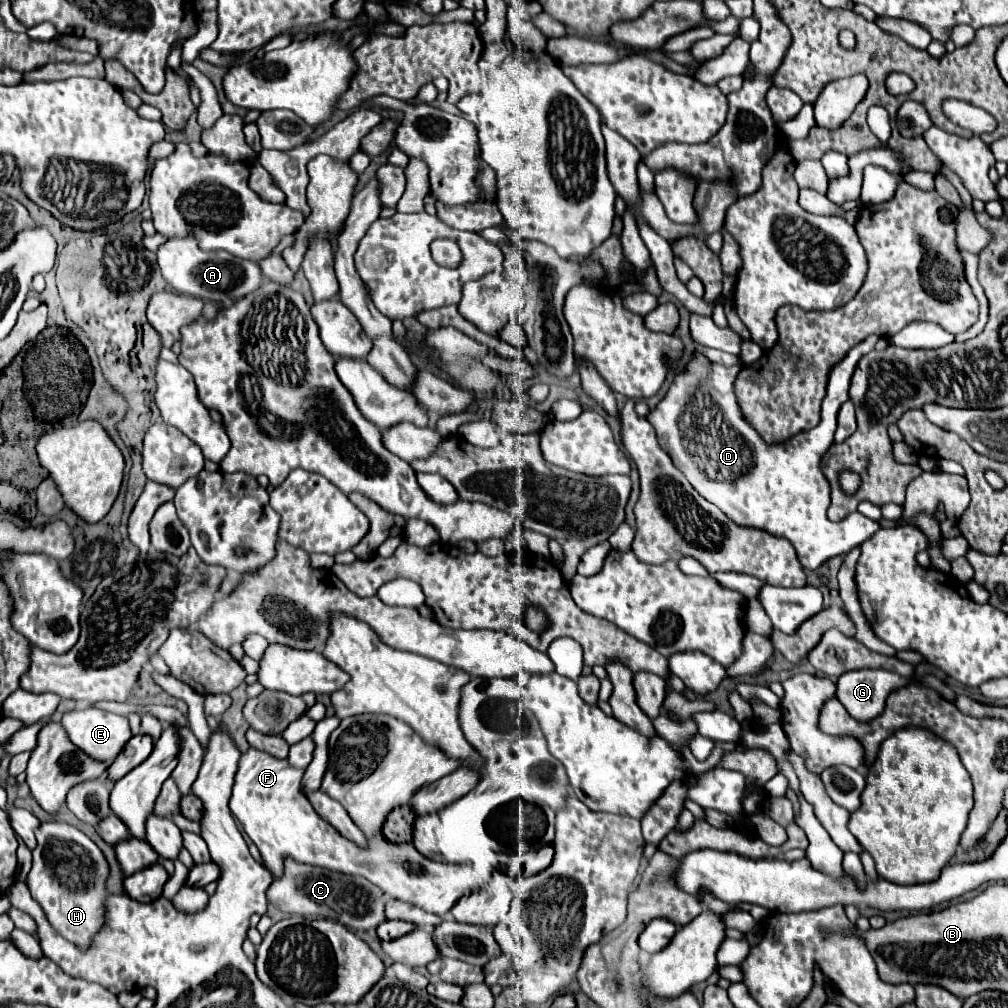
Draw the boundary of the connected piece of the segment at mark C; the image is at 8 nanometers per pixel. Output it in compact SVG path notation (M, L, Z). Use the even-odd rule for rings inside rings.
M286 858L284 874L280 878L272 876L272 880L274 884L270 884L270 892L266 892L266 896L268 896L268 902L282 912L330 918L354 930L376 928L386 920L382 890L372 882L368 882L366 878L332 872L332 870L310 866L310 864L298 864L296 860Z

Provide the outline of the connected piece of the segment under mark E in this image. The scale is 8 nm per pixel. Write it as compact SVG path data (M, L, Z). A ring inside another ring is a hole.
M84 708L84 710L72 710L68 714L64 714L62 718L62 726L68 732L70 740L84 750L88 756L96 758L96 760L104 760L104 762L112 762L114 756L118 756L118 752L126 746L126 742L132 738L130 732L130 724L126 716L120 714L112 714L112 712L104 712L98 708Z

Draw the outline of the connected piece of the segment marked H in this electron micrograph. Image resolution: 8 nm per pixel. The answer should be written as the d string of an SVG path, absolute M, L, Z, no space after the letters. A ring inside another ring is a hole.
M64 822L42 824L36 832L38 846L34 848L34 862L28 874L28 888L34 900L42 906L50 926L74 942L78 948L88 950L94 936L104 928L106 914L106 880L110 866L102 850L78 828Z

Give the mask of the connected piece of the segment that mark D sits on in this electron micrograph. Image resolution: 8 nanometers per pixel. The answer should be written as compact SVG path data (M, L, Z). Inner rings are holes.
M868 336L862 344L856 344L842 362L830 368L820 424L786 442L764 444L762 436L738 408L734 380L742 370L742 364L726 368L706 360L702 354L694 354L688 368L674 378L666 398L648 414L648 422L654 426L660 446L668 452L674 466L702 498L718 506L736 524L786 538L796 548L802 568L816 570L826 560L848 554L880 530L878 522L860 512L852 512L838 524L830 522L826 516L830 486L820 470L820 460L834 442L836 414L850 398L848 386L854 368L864 354L874 350L878 340L880 336ZM686 414L688 420L684 420Z

